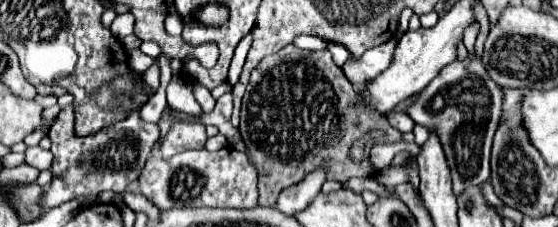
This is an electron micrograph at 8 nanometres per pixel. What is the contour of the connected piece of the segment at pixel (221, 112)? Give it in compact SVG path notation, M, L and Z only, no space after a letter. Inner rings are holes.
M225 93L221 99L217 99L217 105L211 113L201 113L199 117L181 113L181 111L173 111L173 119L175 121L189 121L189 123L203 123L203 125L215 125L219 129L219 133L223 133L237 151L245 151L245 145L239 137L239 131L233 129L231 125L231 111L233 111L233 97L231 93Z

